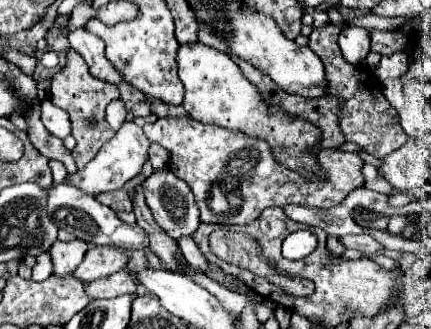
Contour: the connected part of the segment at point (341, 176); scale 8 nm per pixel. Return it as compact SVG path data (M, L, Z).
M164 117L158 119L152 125L144 125L144 135L166 147L170 153L170 171L174 175L178 175L180 179L184 179L194 197L196 203L200 207L200 221L202 223L220 223L220 225L248 225L254 219L260 217L260 213L268 207L286 207L286 205L310 205L310 207L320 207L320 209L328 209L332 205L340 205L344 201L344 197L354 189L364 185L360 167L362 167L362 159L356 153L342 153L342 151L334 151L334 149L320 149L316 153L316 161L318 167L324 171L324 177L308 177L302 173L296 173L280 163L274 161L272 149L268 147L268 143L264 143L264 139L252 139L244 133L238 131L228 131L226 127L220 125L208 125L202 121L196 121L192 117Z

